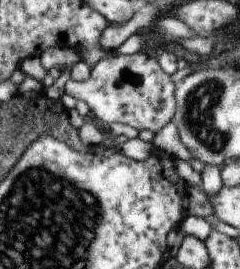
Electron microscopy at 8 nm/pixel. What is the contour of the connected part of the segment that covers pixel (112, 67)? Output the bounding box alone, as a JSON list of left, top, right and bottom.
[63,50,174,134]

